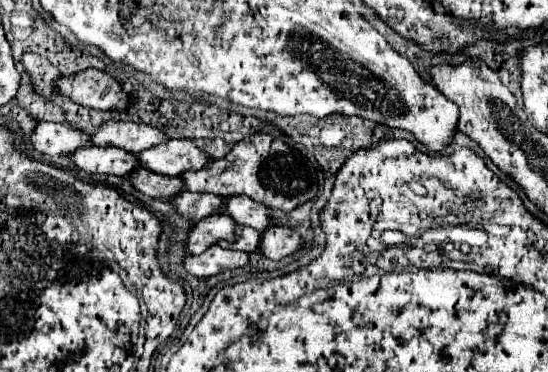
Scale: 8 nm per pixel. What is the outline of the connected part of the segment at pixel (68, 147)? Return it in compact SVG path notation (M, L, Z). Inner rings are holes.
M38 122L32 132L32 146L34 150L42 154L72 154L74 150L82 146L90 146L90 134L70 128L68 124L56 124L56 122Z

